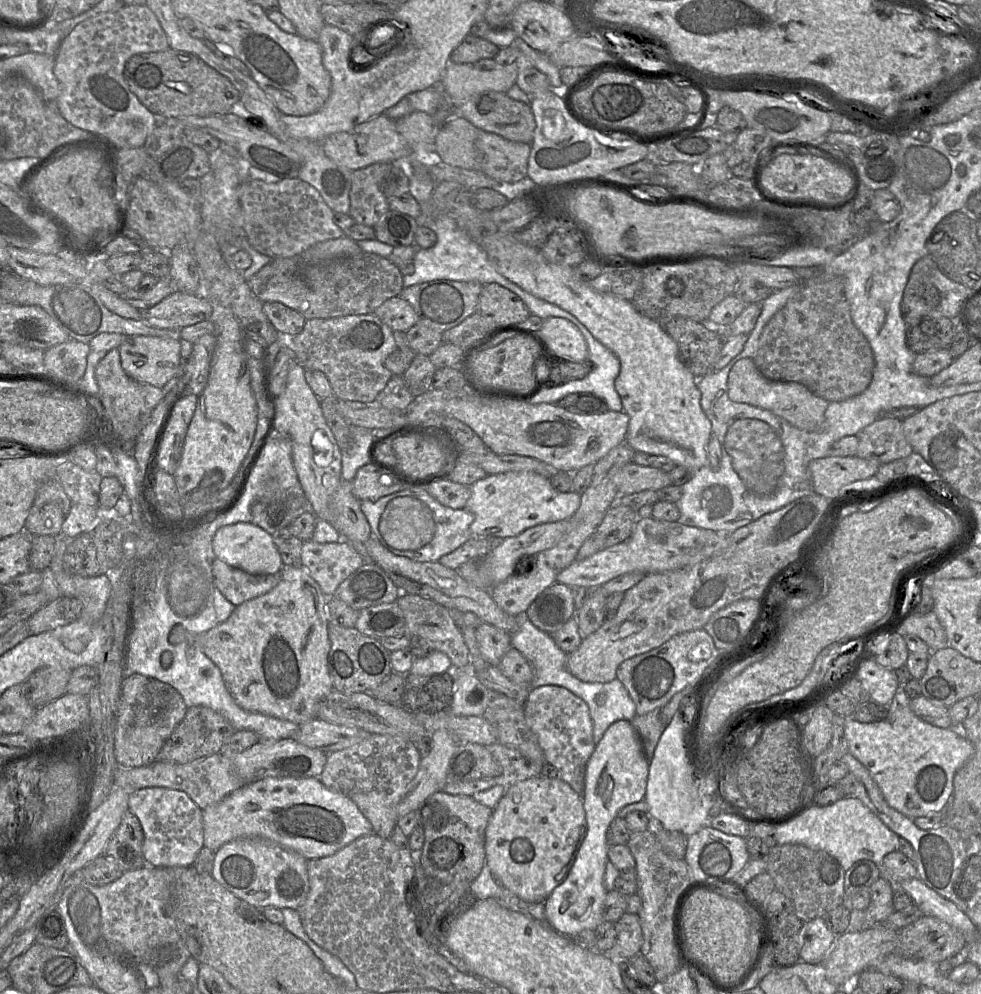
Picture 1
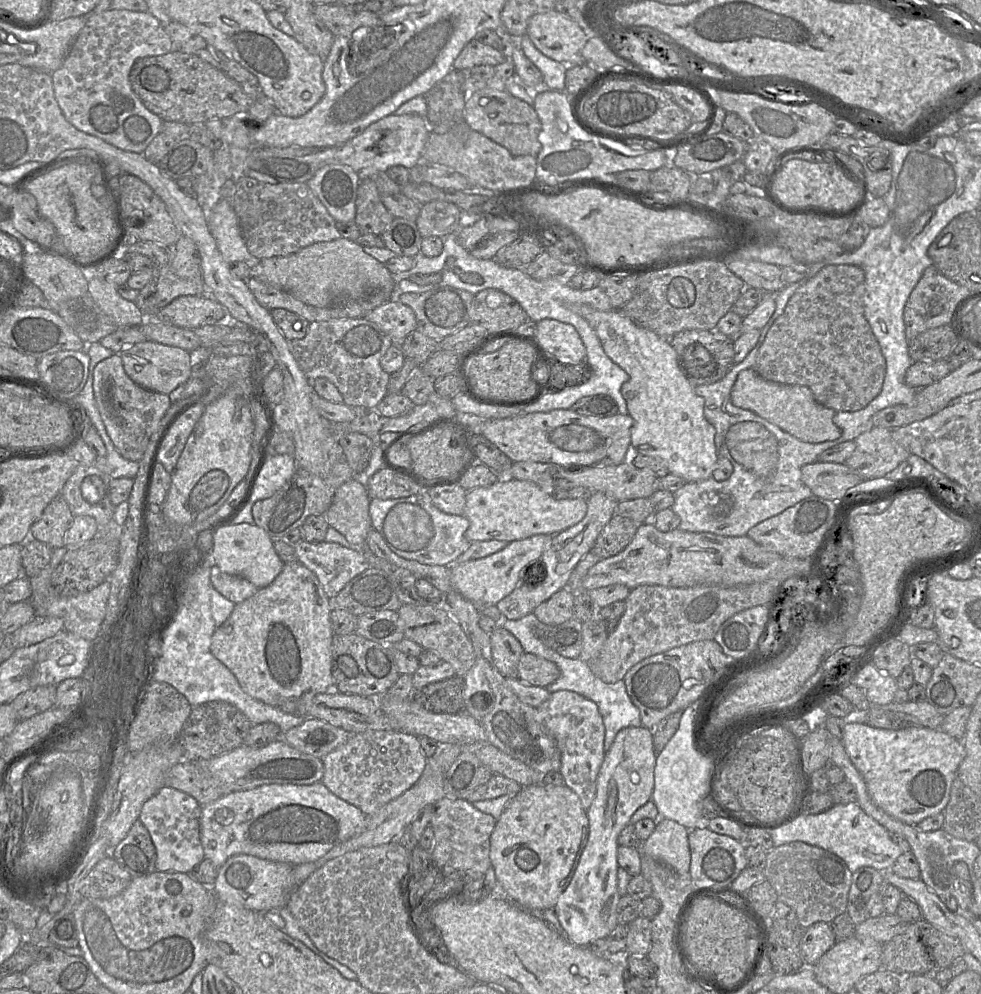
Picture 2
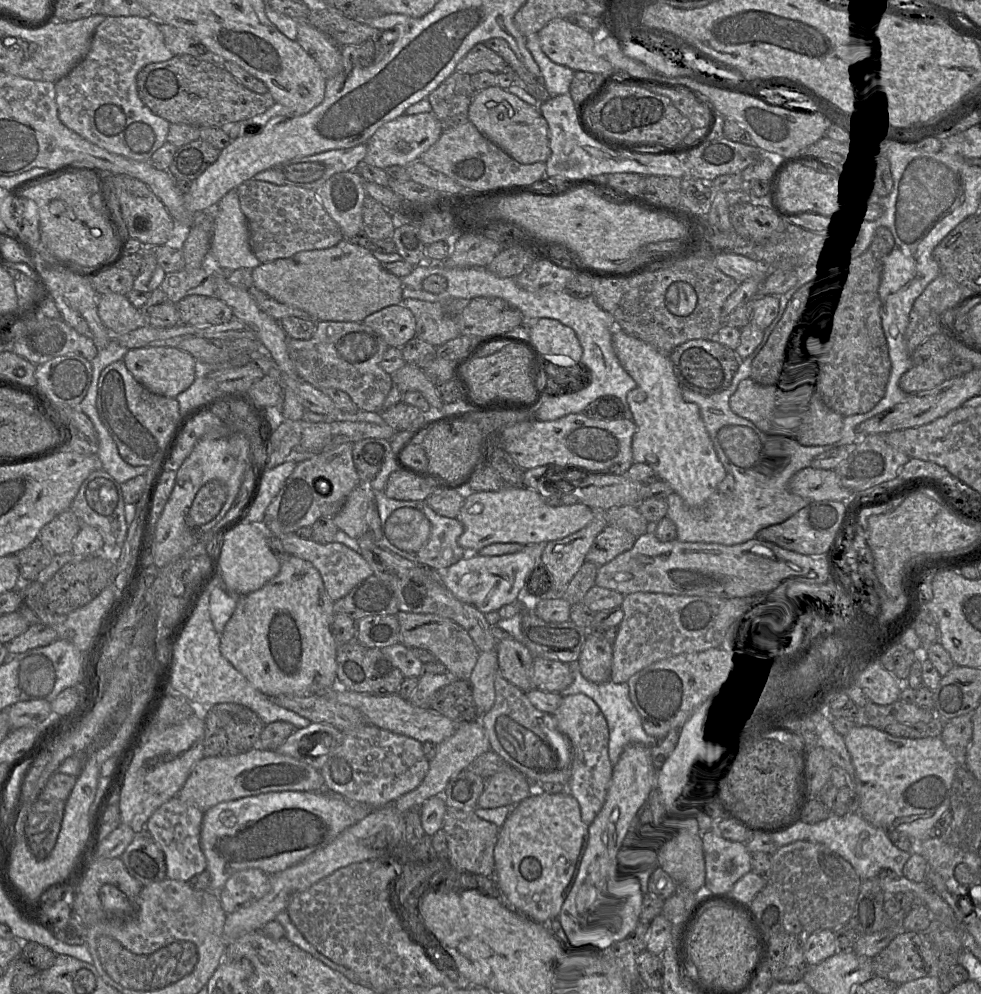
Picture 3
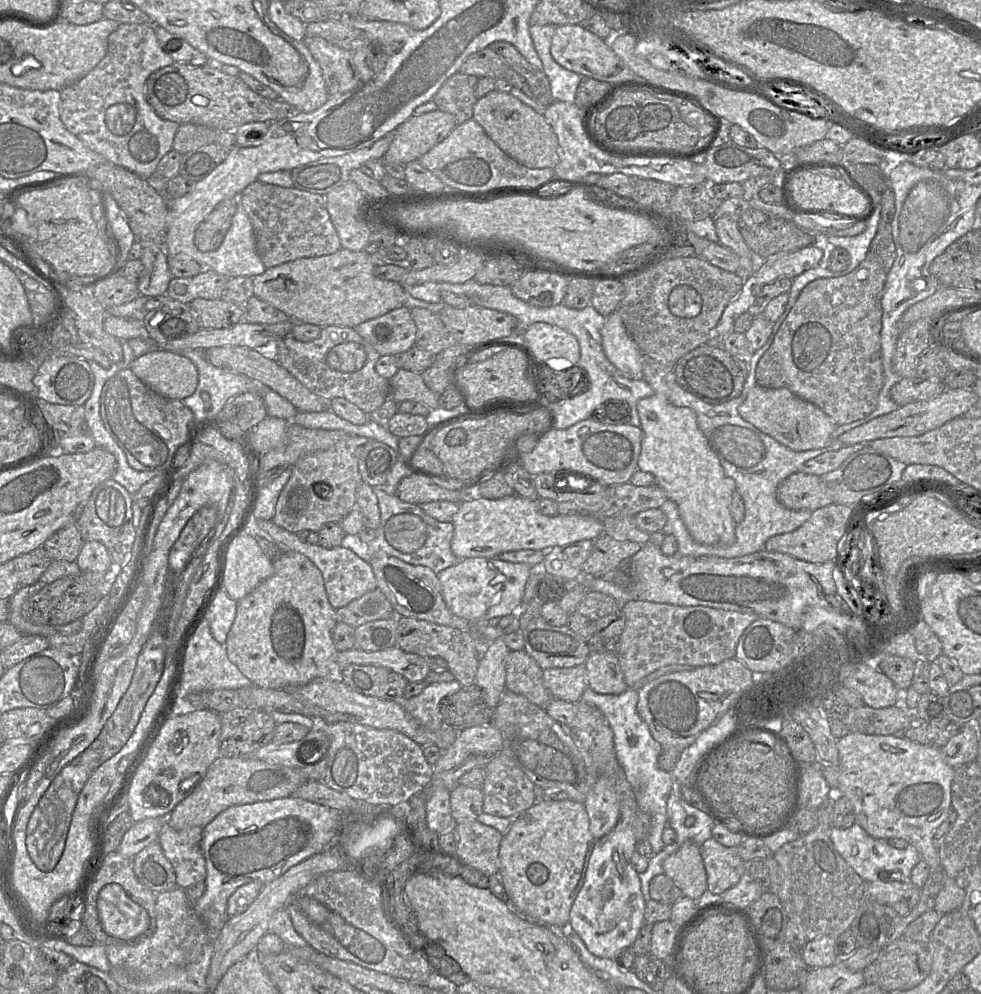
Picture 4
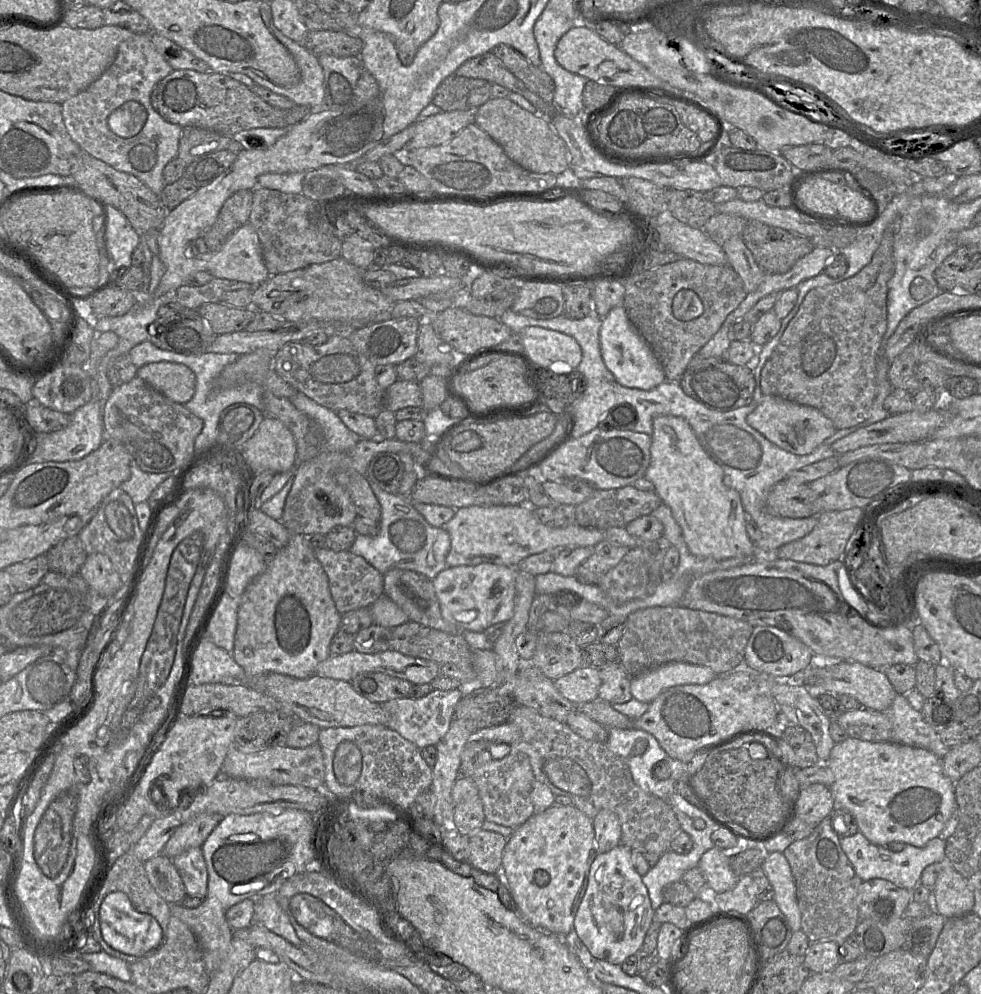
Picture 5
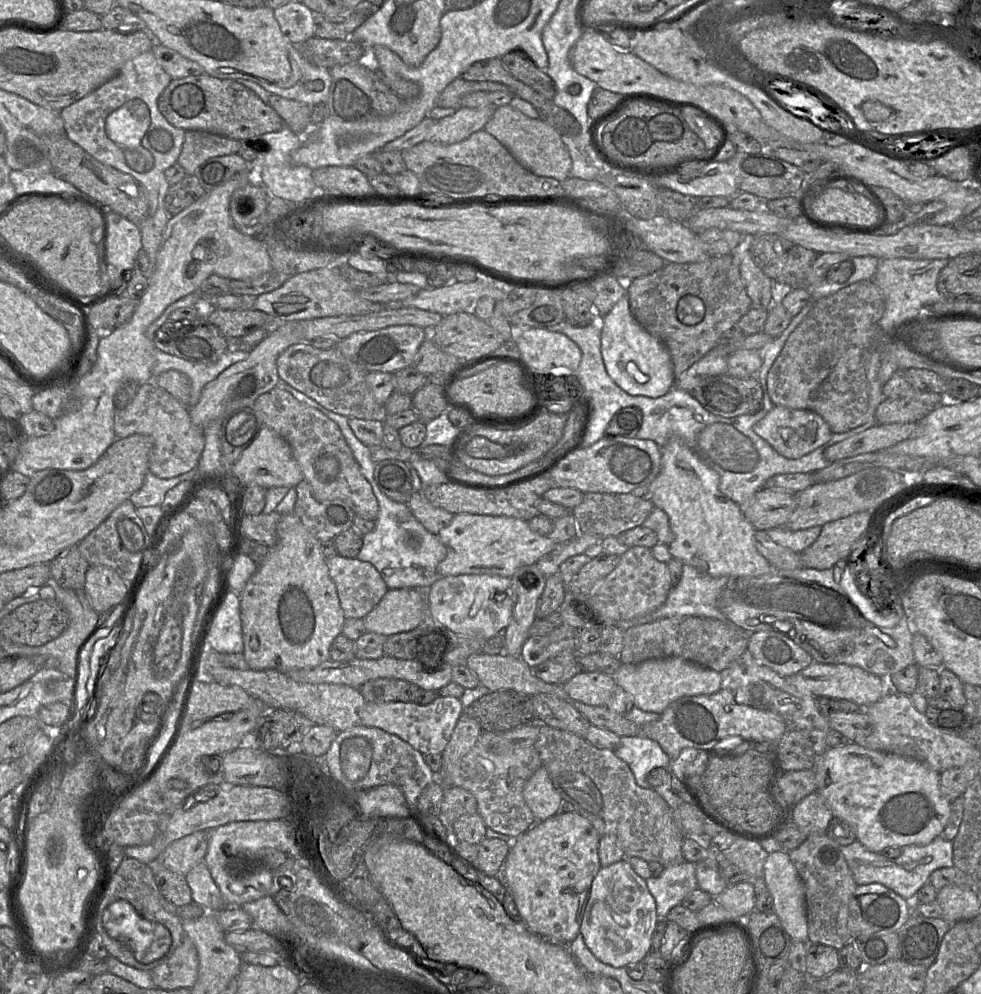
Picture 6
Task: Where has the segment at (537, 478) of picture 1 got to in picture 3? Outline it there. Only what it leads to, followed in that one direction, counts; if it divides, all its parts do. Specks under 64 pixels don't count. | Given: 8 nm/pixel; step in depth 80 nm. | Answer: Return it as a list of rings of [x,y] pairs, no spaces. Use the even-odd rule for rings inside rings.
[[[505,486],[499,491],[465,491],[464,503],[456,517],[463,525],[458,544],[468,554],[476,554],[493,543],[517,543],[523,546],[547,544],[583,529],[593,517],[591,508],[583,503],[552,507],[537,492],[527,487]]]

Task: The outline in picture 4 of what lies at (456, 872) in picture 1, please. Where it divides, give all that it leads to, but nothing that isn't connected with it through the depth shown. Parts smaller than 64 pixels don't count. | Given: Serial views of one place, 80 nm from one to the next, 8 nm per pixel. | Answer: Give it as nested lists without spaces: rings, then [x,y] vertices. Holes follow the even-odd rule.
[[[478,819],[456,824],[457,854],[463,865],[486,875],[498,875],[499,850],[503,834]]]

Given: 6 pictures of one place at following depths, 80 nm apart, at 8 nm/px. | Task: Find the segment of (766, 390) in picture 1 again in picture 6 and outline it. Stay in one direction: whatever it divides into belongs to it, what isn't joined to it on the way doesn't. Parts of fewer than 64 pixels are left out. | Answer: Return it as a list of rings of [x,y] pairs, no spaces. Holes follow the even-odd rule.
[[[773,405],[767,414],[754,425],[755,433],[773,449],[789,459],[801,458],[826,444],[832,435],[827,422],[817,413],[805,409],[790,409]]]

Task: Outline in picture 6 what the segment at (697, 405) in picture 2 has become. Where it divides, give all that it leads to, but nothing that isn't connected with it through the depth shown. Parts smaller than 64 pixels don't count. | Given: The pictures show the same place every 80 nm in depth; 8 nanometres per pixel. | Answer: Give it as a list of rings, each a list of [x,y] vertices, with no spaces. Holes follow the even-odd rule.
[[[671,437],[668,442],[661,447],[661,470],[659,475],[648,486],[651,493],[651,500],[656,508],[662,509],[669,518],[671,530],[674,534],[674,540],[669,545],[672,556],[682,562],[695,567],[700,572],[708,574],[714,578],[736,578],[736,577],[758,577],[772,572],[772,567],[769,562],[758,552],[754,543],[755,529],[751,523],[745,518],[741,507],[734,501],[726,497],[719,489],[719,474],[713,469],[706,466],[693,453],[693,451],[679,437]]]

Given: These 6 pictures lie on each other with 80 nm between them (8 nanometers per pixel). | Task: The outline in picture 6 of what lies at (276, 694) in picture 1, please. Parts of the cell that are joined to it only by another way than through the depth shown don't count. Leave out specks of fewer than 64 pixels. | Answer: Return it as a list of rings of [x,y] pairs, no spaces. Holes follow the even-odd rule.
[[[294,513],[278,517],[277,536],[276,545],[270,547],[268,556],[239,594],[244,646],[242,654],[251,670],[289,672],[292,669],[313,668],[330,659],[330,646],[342,633],[346,618],[321,551],[320,540]]]

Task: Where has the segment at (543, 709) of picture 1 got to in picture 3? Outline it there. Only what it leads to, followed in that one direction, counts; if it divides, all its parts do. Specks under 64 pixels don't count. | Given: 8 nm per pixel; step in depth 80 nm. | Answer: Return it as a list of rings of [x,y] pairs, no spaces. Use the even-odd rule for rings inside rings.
[[[584,694],[563,696],[553,717],[559,730],[570,739],[573,746],[572,771],[567,791],[578,800],[583,821],[591,824],[605,803],[613,774],[607,720],[597,704]]]

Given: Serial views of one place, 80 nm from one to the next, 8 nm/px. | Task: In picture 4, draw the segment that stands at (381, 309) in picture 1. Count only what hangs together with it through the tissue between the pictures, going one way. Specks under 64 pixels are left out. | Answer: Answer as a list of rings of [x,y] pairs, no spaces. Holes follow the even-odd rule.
[[[407,305],[354,328],[380,356],[399,355],[415,345],[417,328]]]

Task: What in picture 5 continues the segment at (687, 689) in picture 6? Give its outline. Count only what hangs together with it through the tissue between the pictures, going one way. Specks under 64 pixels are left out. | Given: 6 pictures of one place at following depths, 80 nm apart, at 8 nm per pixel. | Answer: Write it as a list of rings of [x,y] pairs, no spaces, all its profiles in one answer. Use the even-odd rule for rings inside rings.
[[[668,662],[635,677],[630,677],[632,697],[651,703],[664,690],[688,684],[707,684],[717,674],[705,666],[686,662]]]

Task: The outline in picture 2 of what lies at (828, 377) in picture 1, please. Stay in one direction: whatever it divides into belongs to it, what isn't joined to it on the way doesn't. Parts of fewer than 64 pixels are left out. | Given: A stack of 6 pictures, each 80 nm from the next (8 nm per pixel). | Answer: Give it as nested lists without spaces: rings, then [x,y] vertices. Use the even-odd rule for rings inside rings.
[[[829,265],[808,278],[767,332],[753,369],[771,382],[808,387],[820,404],[835,412],[866,407],[881,392],[886,362],[864,315],[864,280],[863,269],[854,265]]]

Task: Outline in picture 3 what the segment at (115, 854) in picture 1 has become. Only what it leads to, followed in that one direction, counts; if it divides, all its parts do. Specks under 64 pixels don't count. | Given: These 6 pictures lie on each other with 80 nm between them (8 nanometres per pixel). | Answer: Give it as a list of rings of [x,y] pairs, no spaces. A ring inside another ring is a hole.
[[[147,829],[136,832],[134,839],[120,856],[126,869],[142,885],[167,878],[165,855]]]

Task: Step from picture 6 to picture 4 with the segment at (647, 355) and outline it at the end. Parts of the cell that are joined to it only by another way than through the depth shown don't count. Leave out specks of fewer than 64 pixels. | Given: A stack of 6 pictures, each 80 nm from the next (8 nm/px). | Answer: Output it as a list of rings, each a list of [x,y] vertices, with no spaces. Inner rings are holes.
[[[616,311],[605,317],[601,335],[608,360],[627,378],[642,380],[644,355],[629,336]]]

